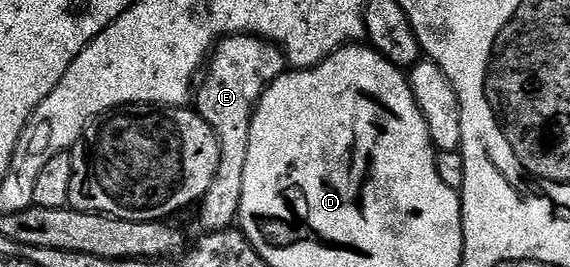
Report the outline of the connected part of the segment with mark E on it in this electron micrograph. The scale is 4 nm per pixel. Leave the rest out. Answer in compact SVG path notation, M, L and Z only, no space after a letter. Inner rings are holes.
M224 36L214 46L208 57L204 75L196 88L196 111L198 115L212 126L216 138L220 142L220 166L216 166L216 178L212 178L212 186L203 194L197 205L198 224L203 233L224 232L235 227L240 210L240 194L244 194L244 162L248 154L248 134L254 117L254 106L265 94L267 86L287 71L284 53L279 45L255 36Z

